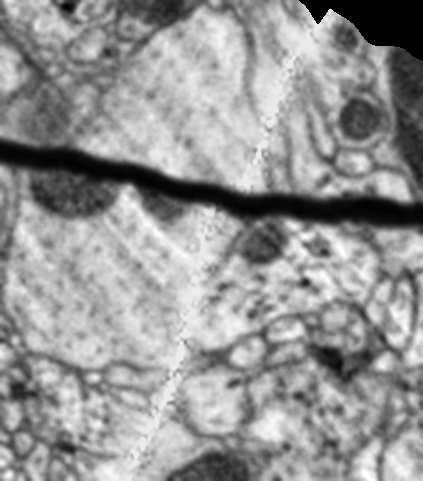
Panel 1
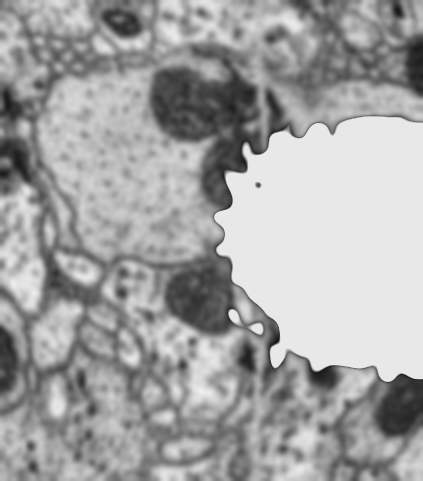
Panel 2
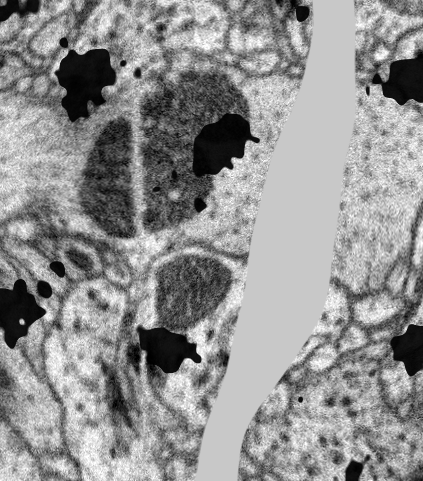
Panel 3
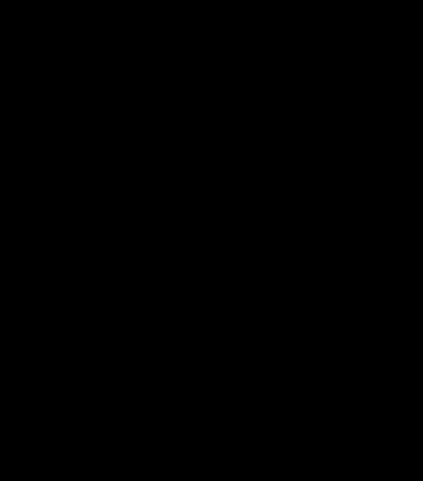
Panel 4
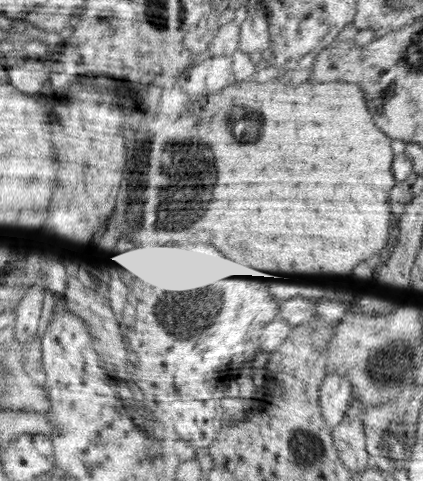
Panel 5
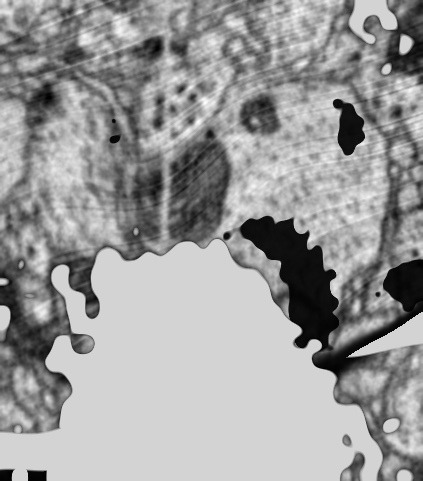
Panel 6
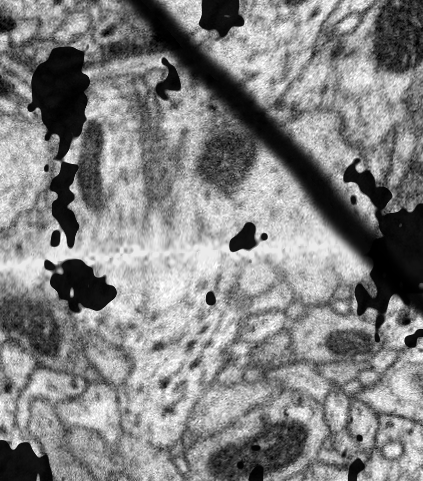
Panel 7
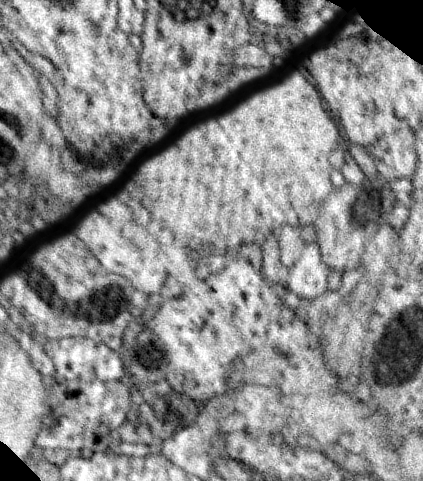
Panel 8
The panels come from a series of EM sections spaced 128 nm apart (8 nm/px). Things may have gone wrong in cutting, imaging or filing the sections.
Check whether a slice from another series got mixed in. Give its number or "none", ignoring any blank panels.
none

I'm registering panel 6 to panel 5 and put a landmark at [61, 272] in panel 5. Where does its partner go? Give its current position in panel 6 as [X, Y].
[52, 305]

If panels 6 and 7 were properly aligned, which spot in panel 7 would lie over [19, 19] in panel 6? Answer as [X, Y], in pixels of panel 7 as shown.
[48, 20]

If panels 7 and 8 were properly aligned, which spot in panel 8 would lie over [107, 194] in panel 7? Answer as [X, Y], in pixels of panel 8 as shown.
[93, 302]

